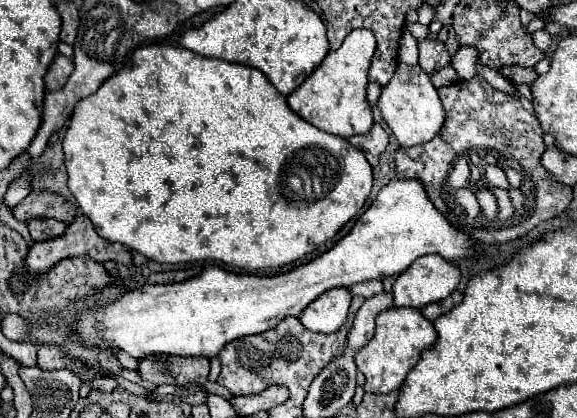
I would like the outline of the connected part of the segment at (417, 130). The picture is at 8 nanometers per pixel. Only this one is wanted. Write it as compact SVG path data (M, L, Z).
M399 62L389 84L381 88L381 96L377 104L381 108L383 120L387 122L387 126L391 128L391 132L395 134L401 146L417 146L429 142L433 140L433 136L441 132L445 124L445 110L439 100L439 94L431 84L429 74L419 64L409 66L405 62Z

